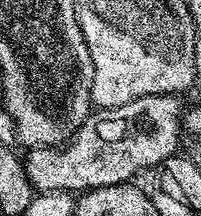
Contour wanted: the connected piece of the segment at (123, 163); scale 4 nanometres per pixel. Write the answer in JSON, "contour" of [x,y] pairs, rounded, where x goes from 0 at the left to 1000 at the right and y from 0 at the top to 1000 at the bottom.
{"contour":[[[806,431],[687,449],[577,505],[493,505],[458,519],[433,565],[308,681],[184,681],[129,694],[114,769],[124,810],[144,810],[144,847],[174,870],[179,898],[393,903],[438,875],[647,843],[706,782],[766,787],[776,764],[896,704],[891,616],[900,634],[900,546],[920,505],[915,491],[891,491],[891,468],[886,444]]]}

